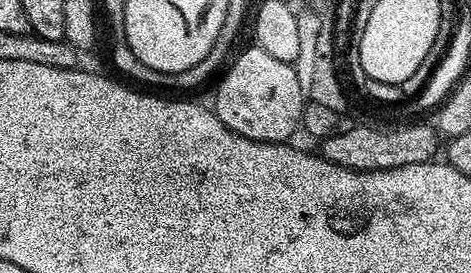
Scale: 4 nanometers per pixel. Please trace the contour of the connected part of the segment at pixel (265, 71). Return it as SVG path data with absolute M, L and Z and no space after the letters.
M257 47L244 50L235 61L234 59L235 57L229 62L230 70L223 75L222 82L214 93L214 114L220 119L220 123L224 123L226 129L231 129L236 135L244 135L244 139L264 143L289 142L290 136L299 132L304 106L304 81L298 78L295 66L291 62L275 59L273 55L268 55L268 51Z

